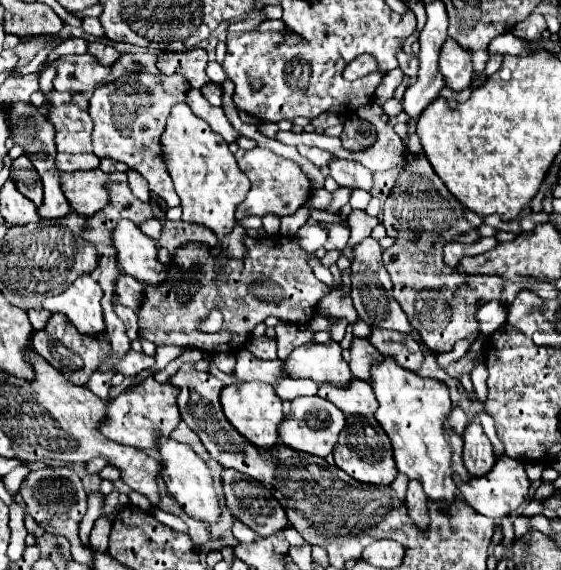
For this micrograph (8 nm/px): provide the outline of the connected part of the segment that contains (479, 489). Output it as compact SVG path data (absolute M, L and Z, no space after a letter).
M498 457L492 471L484 477L472 477L468 483L462 483L460 479L456 479L456 483L458 483L458 489L464 497L464 501L472 509L476 509L480 515L486 515L486 517L492 517L492 519L516 515L518 507L530 497L528 495L530 479L524 473L524 465L518 463L518 459L510 459L510 457Z

